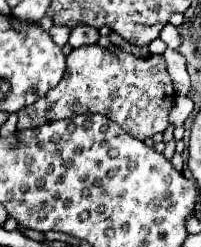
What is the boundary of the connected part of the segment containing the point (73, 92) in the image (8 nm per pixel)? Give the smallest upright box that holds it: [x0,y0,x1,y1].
[18,45,174,141]

